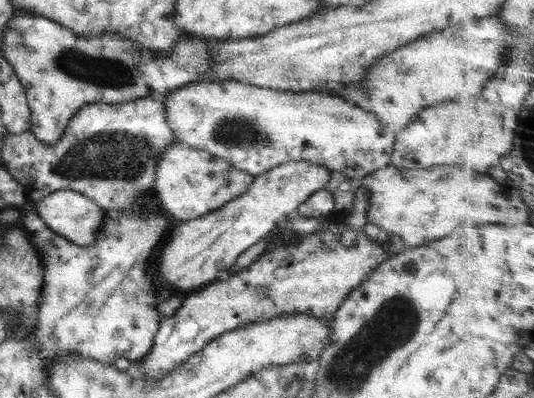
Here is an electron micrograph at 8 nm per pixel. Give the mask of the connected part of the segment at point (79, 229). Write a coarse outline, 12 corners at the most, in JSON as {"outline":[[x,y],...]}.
{"outline":[[73,190],[34,201],[51,232],[79,246],[95,243],[105,213]]}

